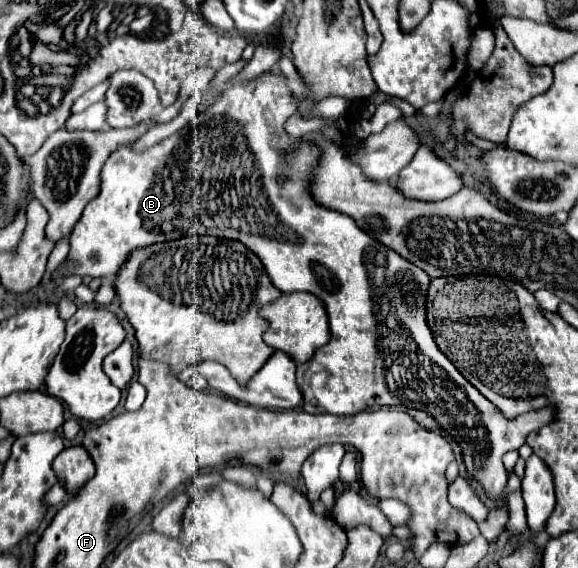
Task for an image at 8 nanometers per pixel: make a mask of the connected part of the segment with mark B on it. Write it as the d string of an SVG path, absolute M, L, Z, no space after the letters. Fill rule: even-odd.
M264 73L250 83L234 85L216 101L216 105L204 113L198 113L184 129L180 129L180 133L174 133L144 151L136 151L134 143L126 143L112 151L100 173L102 185L98 197L86 205L86 211L74 225L70 235L70 253L66 257L68 267L60 279L78 275L81 278L100 277L110 281L120 265L128 259L130 251L150 243L180 239L184 235L238 239L242 245L254 251L258 259L262 259L262 265L266 267L266 273L276 289L284 293L314 293L328 307L332 339L312 355L310 363L324 365L330 377L322 385L312 383L306 387L302 385L302 373L306 371L308 363L298 365L298 383L304 395L302 409L306 413L356 415L372 407L400 405L406 409L424 411L432 415L440 423L440 429L452 435L460 445L468 477L482 487L490 501L498 501L508 479L508 471L502 465L502 455L510 449L520 449L526 443L530 431L552 423L554 407L546 405L538 411L520 415L518 419L506 419L506 415L502 415L494 403L490 403L478 393L476 387L462 379L450 359L438 351L432 331L426 325L424 301L430 277L392 249L370 239L348 215L342 215L340 211L326 211L326 207L314 203L314 197L310 191L306 191L310 167L318 163L318 147L310 147L310 143L298 143L298 139L286 135L284 123L294 111L292 106L298 106L298 100L292 96L286 79L274 73ZM286 168L290 170L291 178L280 183L278 177Z

